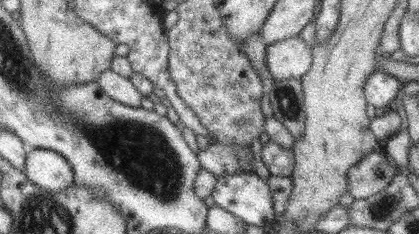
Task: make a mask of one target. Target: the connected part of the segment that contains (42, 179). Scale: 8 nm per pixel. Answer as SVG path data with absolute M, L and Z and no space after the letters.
M33 149L25 152L27 180L46 193L58 193L73 185L70 164L55 151Z

